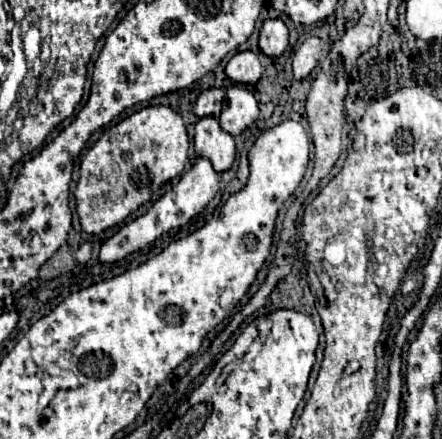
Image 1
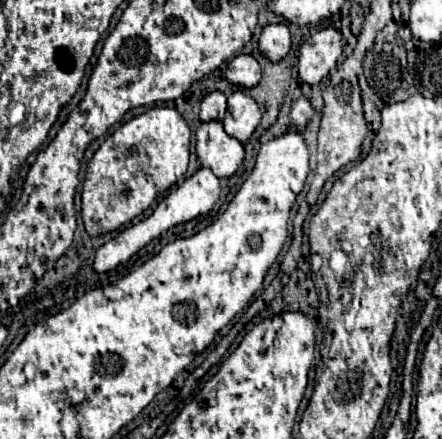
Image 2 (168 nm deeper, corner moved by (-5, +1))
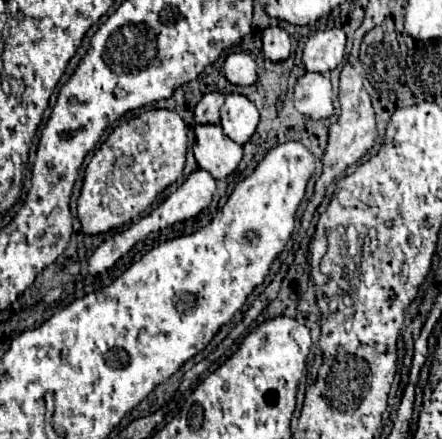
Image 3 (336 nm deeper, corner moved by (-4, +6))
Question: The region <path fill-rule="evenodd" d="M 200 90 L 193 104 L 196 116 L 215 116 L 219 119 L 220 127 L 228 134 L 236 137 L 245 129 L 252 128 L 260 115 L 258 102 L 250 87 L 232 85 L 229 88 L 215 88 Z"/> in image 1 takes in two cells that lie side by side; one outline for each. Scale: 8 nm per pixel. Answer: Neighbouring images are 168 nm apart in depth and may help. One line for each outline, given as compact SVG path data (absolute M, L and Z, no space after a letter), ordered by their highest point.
M239 84L226 89L218 119L222 130L234 137L245 129L250 130L252 128L250 124L254 126L260 115L259 103L251 89Z
M213 85L208 86L210 90L200 90L199 95L193 104L193 111L196 116L202 118L203 116L219 117L221 113L223 99L225 98L225 88L215 88Z

